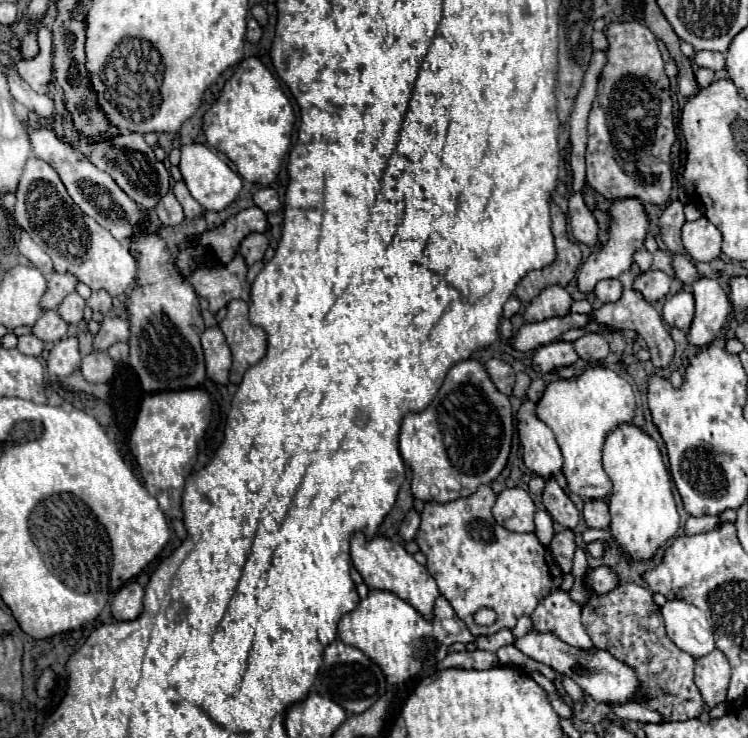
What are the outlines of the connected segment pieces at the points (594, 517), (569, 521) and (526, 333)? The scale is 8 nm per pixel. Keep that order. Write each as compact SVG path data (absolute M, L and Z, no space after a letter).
M585 500L583 518L589 528L609 528L609 506L605 500Z
M555 478L545 480L543 488L543 506L553 516L555 522L559 522L563 528L575 528L579 522L579 512L575 504L569 500L569 496L563 492L563 488L557 484Z
M569 312L567 316L561 316L561 318L549 318L543 322L523 324L521 330L517 332L517 336L513 338L513 346L521 352L535 350L539 346L555 342L563 332L567 332L571 328L583 328L587 322L591 322L589 314Z

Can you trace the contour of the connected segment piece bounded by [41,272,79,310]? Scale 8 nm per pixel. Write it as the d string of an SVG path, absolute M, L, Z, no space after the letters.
M55 272L49 278L49 290L47 290L47 294L45 294L43 302L41 302L43 308L45 310L55 310L67 294L75 292L77 282L79 280L73 274L59 274L59 272Z

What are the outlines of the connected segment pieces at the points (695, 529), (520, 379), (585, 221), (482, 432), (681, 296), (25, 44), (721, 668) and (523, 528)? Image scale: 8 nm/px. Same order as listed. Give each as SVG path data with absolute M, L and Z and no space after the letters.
M699 516L699 518L687 518L685 522L685 534L703 534L719 526L717 516Z
M517 372L517 380L515 380L515 386L513 386L513 396L515 398L525 398L529 384L531 384L531 378L525 372Z
M575 192L571 198L569 198L569 224L571 224L571 232L573 236L587 244L587 246L593 246L597 242L597 222L593 218L593 214L589 212L589 208L585 206L583 202L583 196L581 192Z
M473 358L457 362L449 370L443 386L439 388L437 396L427 406L427 410L407 414L403 418L399 434L399 452L413 472L411 494L423 502L437 500L441 504L473 494L479 486L491 484L503 472L511 452L511 440L513 440L513 414L509 398L493 386L481 362Z
M683 288L681 292L669 296L663 306L663 320L679 330L687 330L691 326L693 314L693 294L689 288Z
M29 30L21 42L21 56L23 60L31 60L39 54L39 46L37 46L37 36L33 30Z
M713 650L711 654L695 662L695 684L705 704L711 708L725 702L729 678L731 678L729 662L719 650Z
M505 488L493 506L495 522L513 532L535 532L535 504L527 490Z

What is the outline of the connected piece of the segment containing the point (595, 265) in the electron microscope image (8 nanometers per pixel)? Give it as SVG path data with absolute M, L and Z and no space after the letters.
M619 198L613 200L609 206L609 228L607 228L607 242L597 250L591 252L585 264L579 270L579 290L581 292L593 292L595 284L599 280L607 278L619 278L625 270L631 268L633 264L633 252L643 246L645 236L649 228L649 216L641 204L639 198Z

